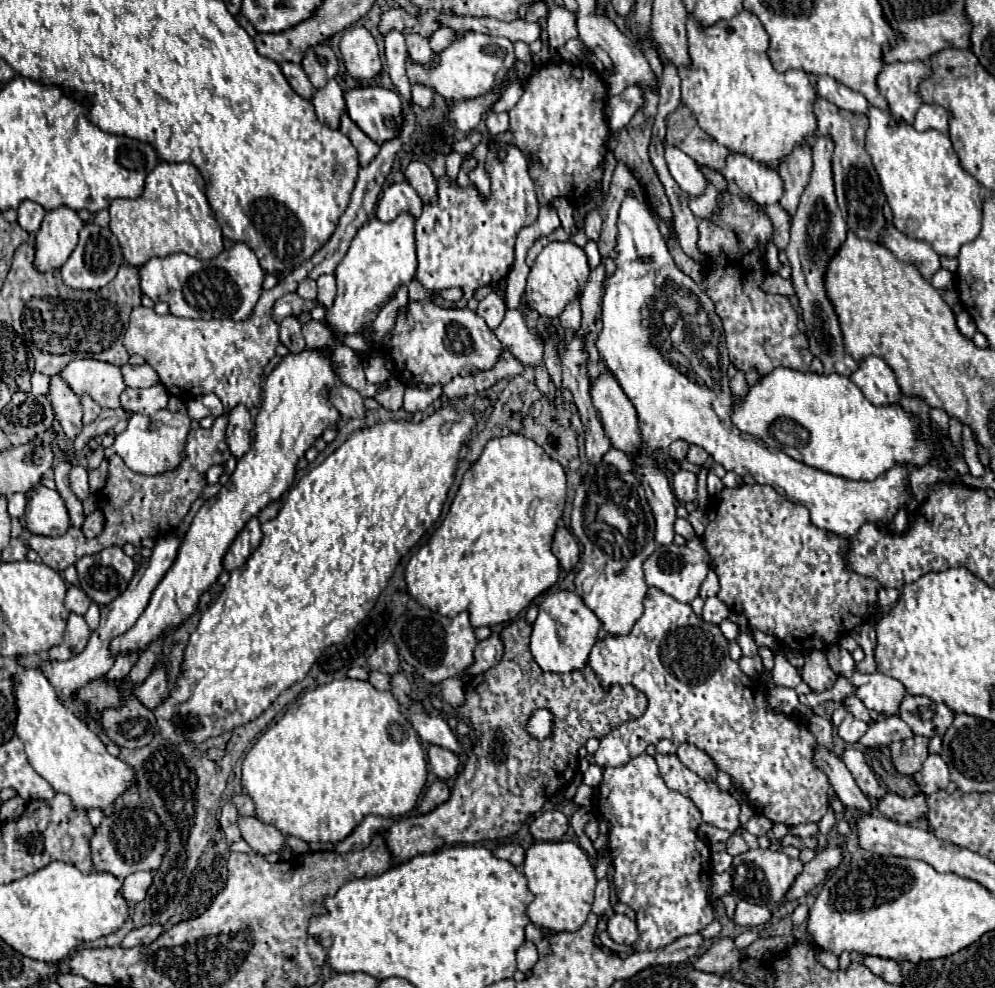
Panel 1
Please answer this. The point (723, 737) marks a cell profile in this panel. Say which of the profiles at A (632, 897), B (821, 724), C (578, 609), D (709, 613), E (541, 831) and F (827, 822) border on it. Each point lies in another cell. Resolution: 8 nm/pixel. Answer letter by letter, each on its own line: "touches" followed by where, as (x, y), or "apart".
A: touches (626, 762)
B: touches (811, 732)
C: touches (591, 649)
D: touches (709, 621)
E: apart
F: touches (827, 808)

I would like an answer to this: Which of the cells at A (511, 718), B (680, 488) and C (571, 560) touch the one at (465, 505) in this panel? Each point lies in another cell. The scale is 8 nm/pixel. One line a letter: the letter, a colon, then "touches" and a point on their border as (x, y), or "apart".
A: touches (510, 621)
B: apart
C: touches (552, 552)

